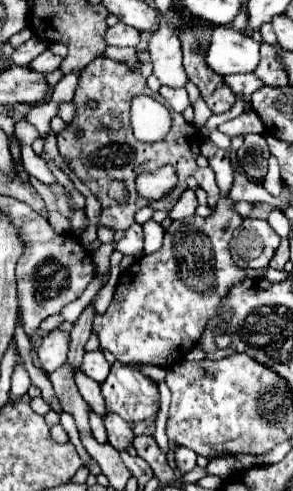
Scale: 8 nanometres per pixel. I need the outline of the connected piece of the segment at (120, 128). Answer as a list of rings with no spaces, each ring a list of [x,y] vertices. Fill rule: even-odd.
[[[95,58],[89,62],[89,66],[81,72],[79,86],[73,98],[75,104],[75,120],[71,122],[69,128],[61,130],[57,134],[57,146],[59,154],[67,160],[71,172],[93,192],[93,196],[101,202],[101,214],[99,214],[99,226],[111,228],[113,232],[121,234],[127,232],[129,226],[135,222],[135,212],[141,206],[151,204],[155,210],[165,210],[165,206],[173,206],[179,198],[179,194],[185,190],[185,176],[195,176],[199,180],[199,186],[207,192],[209,206],[213,208],[219,200],[219,188],[215,184],[215,174],[211,168],[199,168],[195,164],[195,158],[201,154],[201,132],[193,124],[187,124],[181,114],[173,112],[173,124],[169,134],[161,142],[145,144],[139,142],[133,134],[131,122],[129,122],[129,112],[131,112],[131,100],[137,94],[147,94],[155,100],[163,100],[157,92],[151,92],[147,88],[145,78],[139,74],[139,70],[131,72],[125,64],[111,60],[111,58]],[[165,164],[171,164],[177,170],[179,184],[171,190],[167,200],[157,200],[157,202],[145,202],[143,196],[137,194],[135,180],[143,172],[153,172]],[[111,180],[125,180],[129,188],[129,202],[123,206],[117,204],[115,200],[109,198],[107,186]]]

